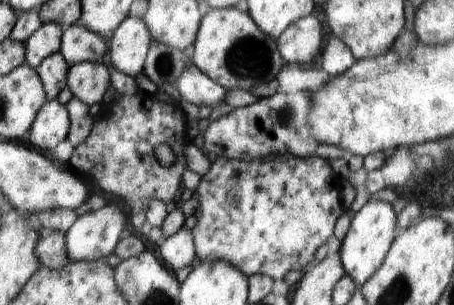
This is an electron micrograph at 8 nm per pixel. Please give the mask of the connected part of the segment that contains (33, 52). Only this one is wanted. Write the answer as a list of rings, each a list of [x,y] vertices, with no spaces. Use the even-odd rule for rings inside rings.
[[[44,24],[26,43],[28,63],[38,69],[51,55],[60,52],[64,34],[60,24]]]

